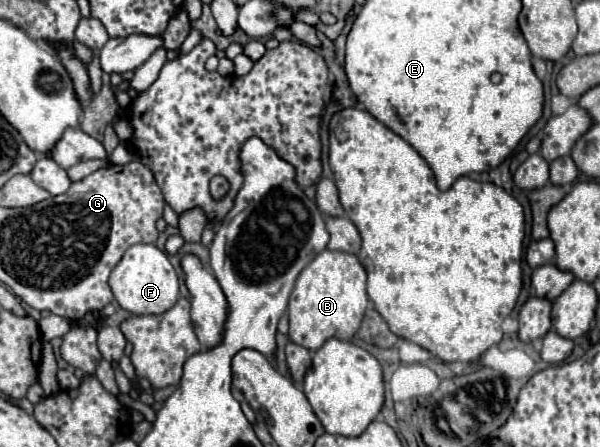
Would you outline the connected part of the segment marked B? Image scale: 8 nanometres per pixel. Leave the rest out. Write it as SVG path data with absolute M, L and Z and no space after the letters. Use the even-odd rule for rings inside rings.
M324 249L298 275L288 303L290 339L310 351L322 347L328 339L352 339L368 307L366 271L358 257L344 251Z

